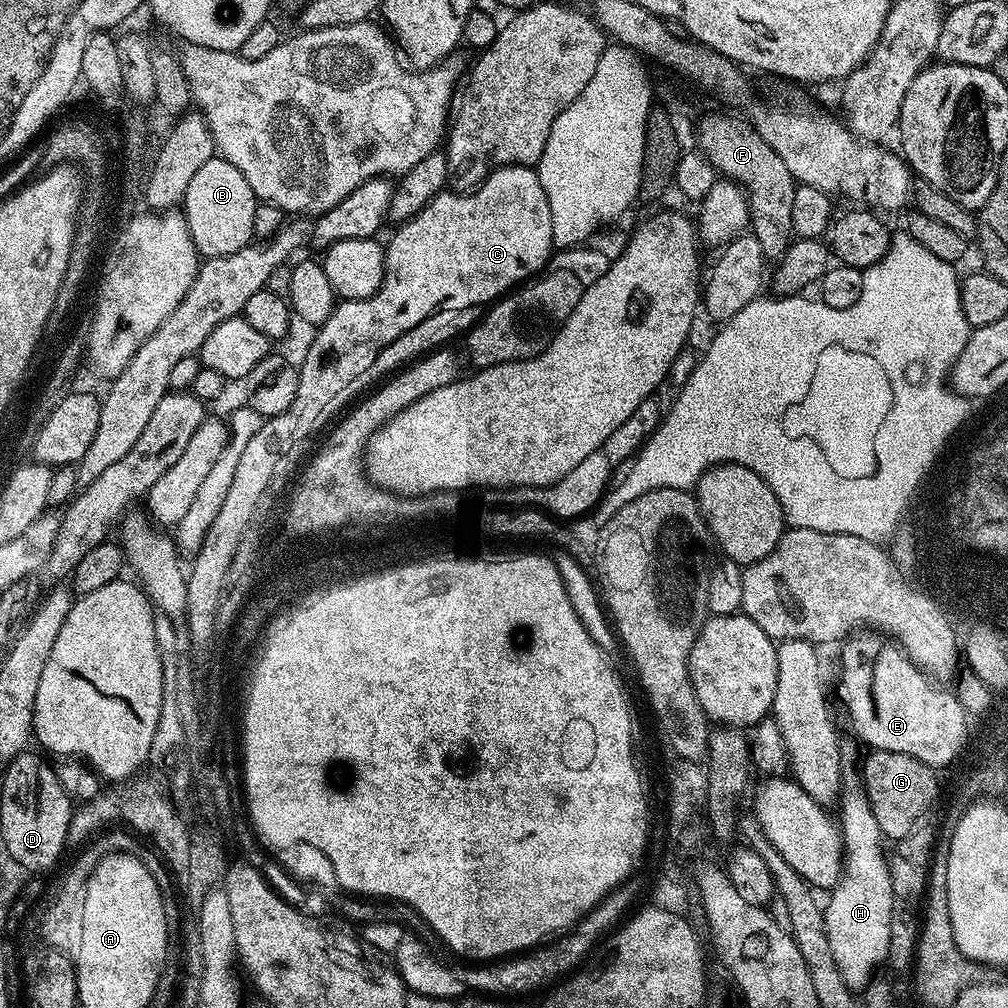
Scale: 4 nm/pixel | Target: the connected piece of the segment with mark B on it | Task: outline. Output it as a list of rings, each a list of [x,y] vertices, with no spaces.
[[[214,158],[190,178],[182,201],[182,211],[188,220],[190,238],[201,257],[225,256],[242,250],[253,239],[254,214],[258,201],[250,190],[250,182],[230,161]]]

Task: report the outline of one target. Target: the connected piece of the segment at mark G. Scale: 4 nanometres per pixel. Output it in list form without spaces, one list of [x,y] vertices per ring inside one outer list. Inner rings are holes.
[[[873,749],[868,755],[868,761],[862,767],[862,787],[864,793],[868,796],[870,806],[874,810],[874,818],[878,820],[878,826],[882,834],[892,842],[898,841],[918,822],[918,818],[929,813],[928,809],[934,802],[934,782],[937,773],[922,763],[920,759],[911,758],[908,754],[899,754],[897,751],[878,751]]]

